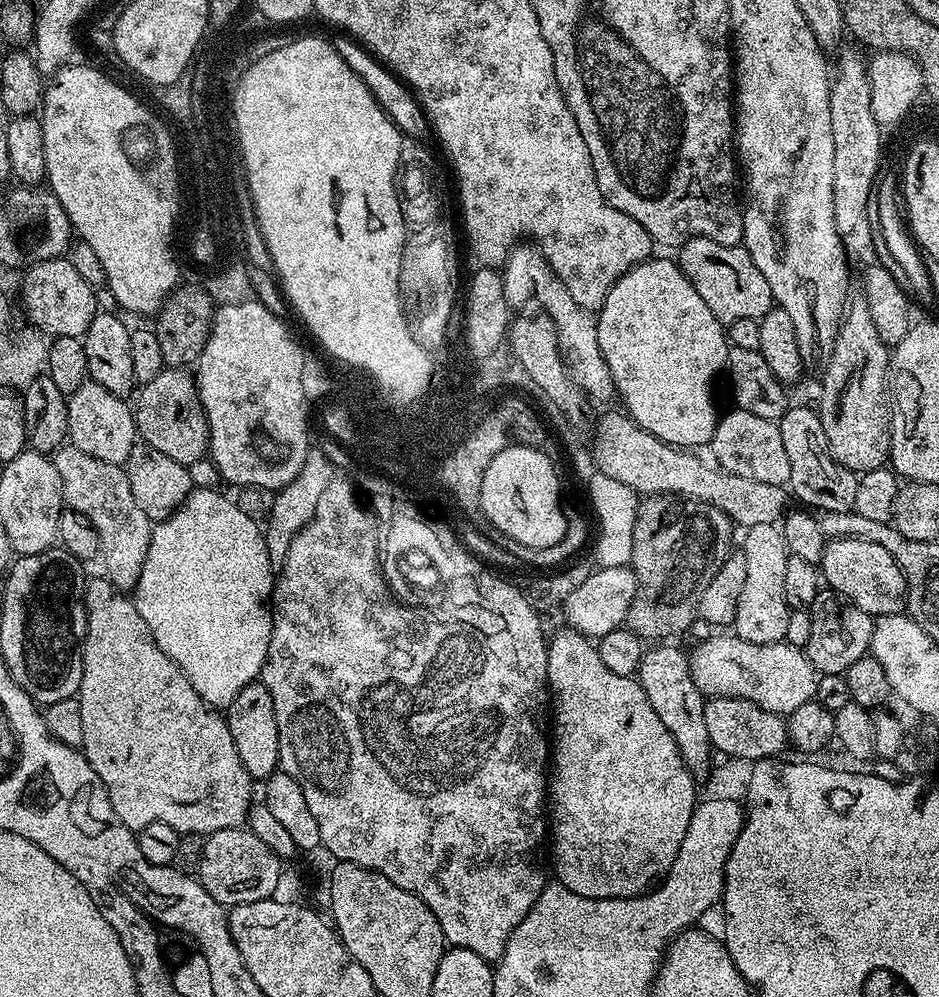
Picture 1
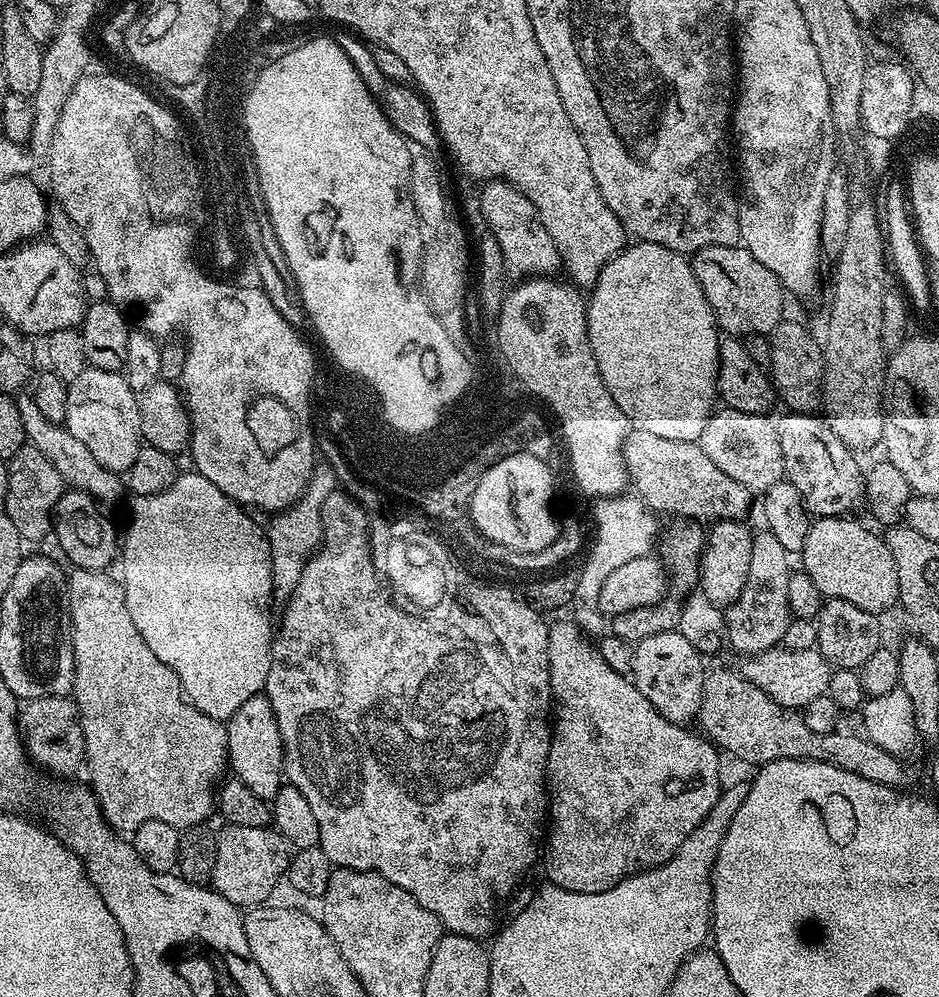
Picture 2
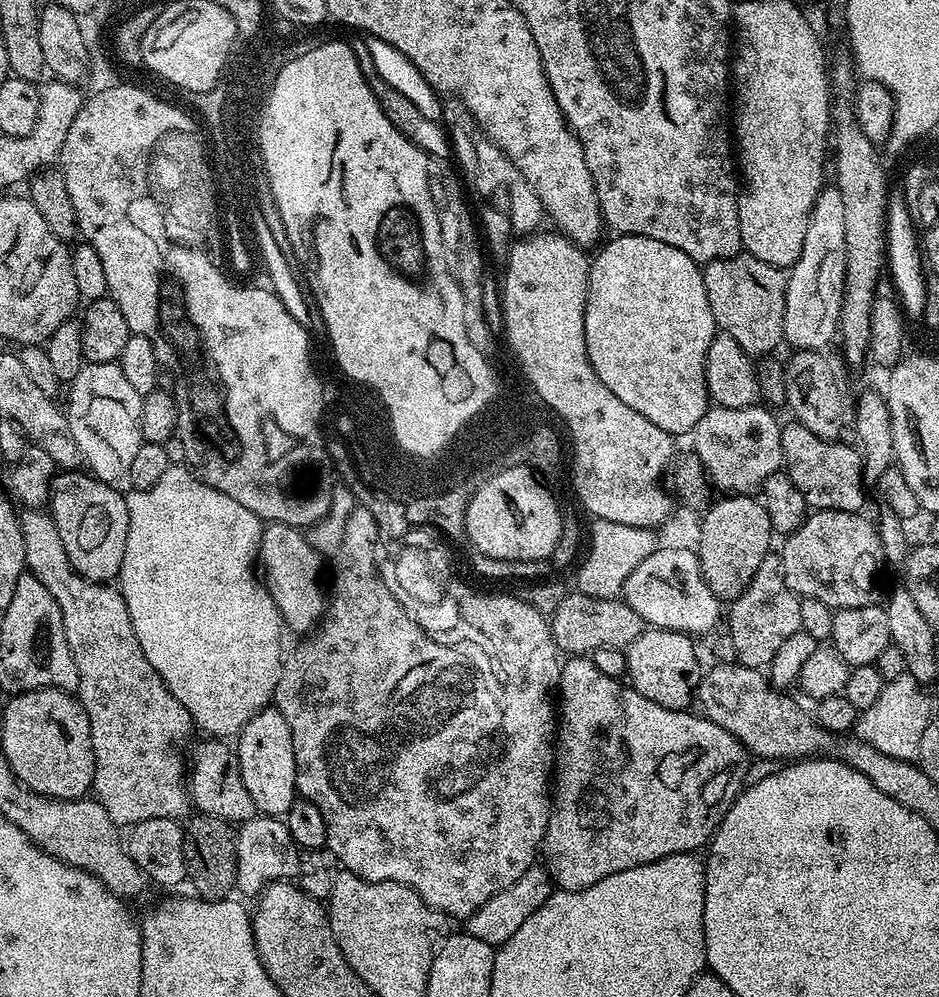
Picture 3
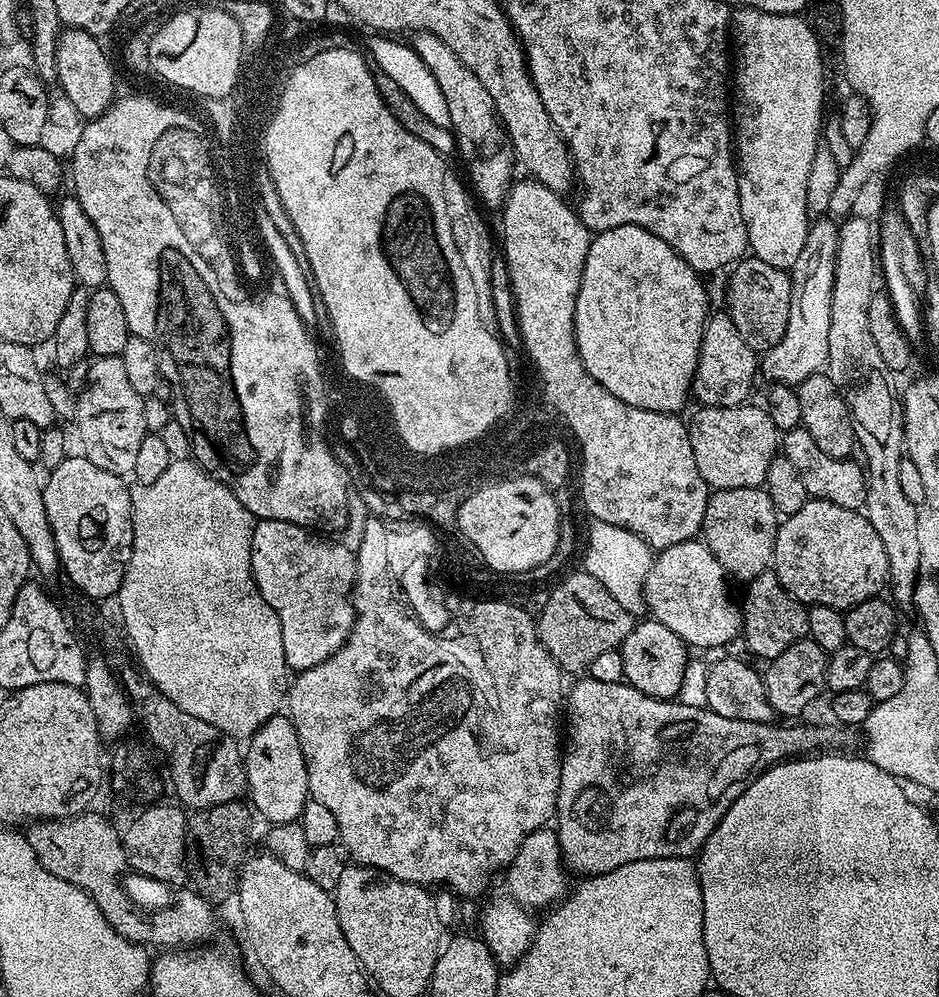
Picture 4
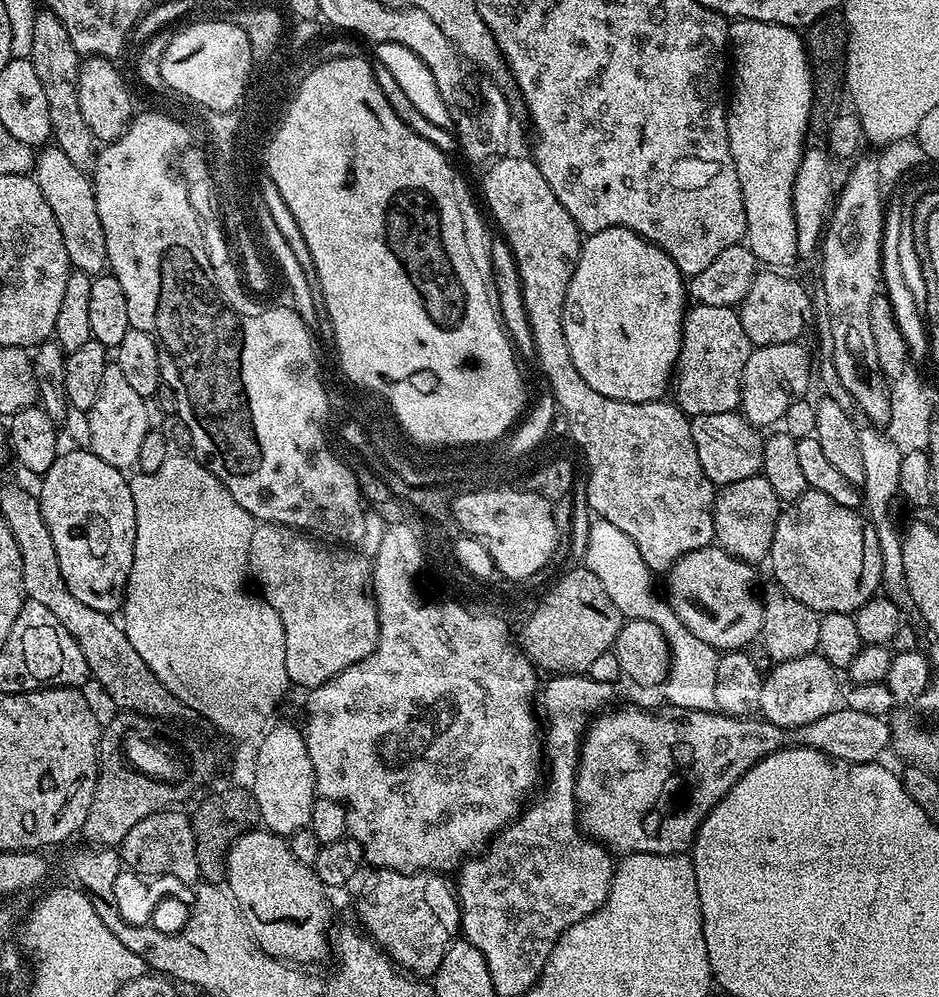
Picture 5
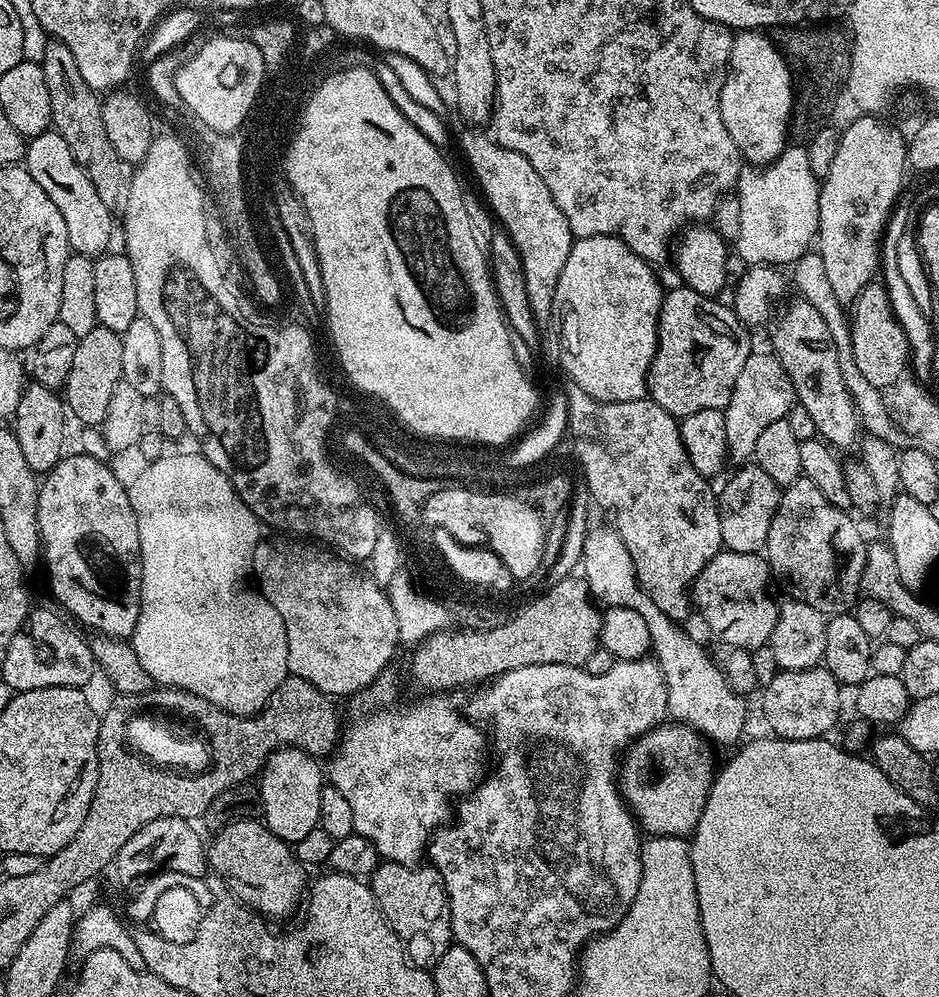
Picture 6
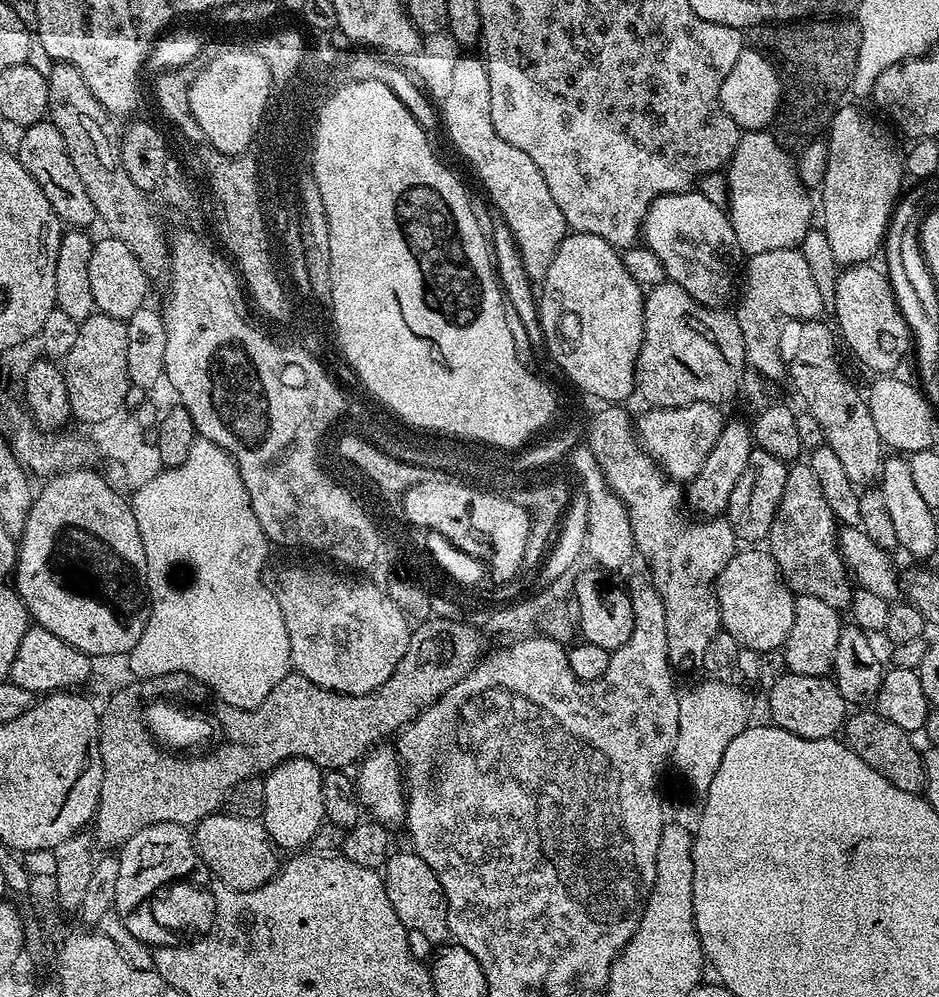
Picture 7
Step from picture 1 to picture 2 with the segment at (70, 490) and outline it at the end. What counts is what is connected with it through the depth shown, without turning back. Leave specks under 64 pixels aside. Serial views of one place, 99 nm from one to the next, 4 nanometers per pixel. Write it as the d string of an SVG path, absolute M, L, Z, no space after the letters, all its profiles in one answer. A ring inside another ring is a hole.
M28 394L23 396L21 395L16 400L16 405L18 414L22 414L22 426L27 443L31 447L42 450L42 454L46 454L50 466L54 466L54 470L58 470L58 474L62 474L65 485L71 486L75 491L84 492L97 502L118 499L120 491L125 491L126 488L121 473L106 470L106 466L102 466L102 462L98 462L98 458L94 458L94 454L90 454L90 449L82 446L82 442L78 442L78 438L74 438L74 434L70 434L63 423L48 421L42 411L38 410L33 397Z

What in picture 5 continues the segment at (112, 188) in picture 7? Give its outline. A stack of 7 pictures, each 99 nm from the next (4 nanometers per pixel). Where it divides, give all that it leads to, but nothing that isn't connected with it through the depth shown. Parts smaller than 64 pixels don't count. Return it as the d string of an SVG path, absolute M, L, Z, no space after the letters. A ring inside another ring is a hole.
M47 10L37 11L28 59L31 60L38 79L42 81L46 103L50 106L52 140L55 147L60 148L62 154L66 154L66 158L70 158L70 162L78 166L78 170L88 172L96 165L98 141L90 128L86 126L78 104L78 82L82 57L74 50L74 42L70 42L70 34L66 34L66 26L58 22L58 14Z

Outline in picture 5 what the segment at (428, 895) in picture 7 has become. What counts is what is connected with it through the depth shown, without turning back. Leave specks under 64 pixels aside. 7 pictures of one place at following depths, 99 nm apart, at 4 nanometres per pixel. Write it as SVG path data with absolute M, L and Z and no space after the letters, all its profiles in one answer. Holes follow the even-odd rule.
M361 866L346 884L356 899L356 916L363 931L384 949L393 964L416 978L435 977L450 943L448 928L432 905L432 891L440 880L439 875L430 872L395 872Z

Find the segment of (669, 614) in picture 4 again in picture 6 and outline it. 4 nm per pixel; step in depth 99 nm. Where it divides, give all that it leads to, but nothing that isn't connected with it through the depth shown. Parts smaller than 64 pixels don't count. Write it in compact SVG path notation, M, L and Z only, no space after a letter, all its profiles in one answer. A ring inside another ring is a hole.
M722 550L698 574L690 592L700 616L708 628L732 648L757 650L767 645L778 618L778 600L768 589L770 569L767 559L754 552Z

